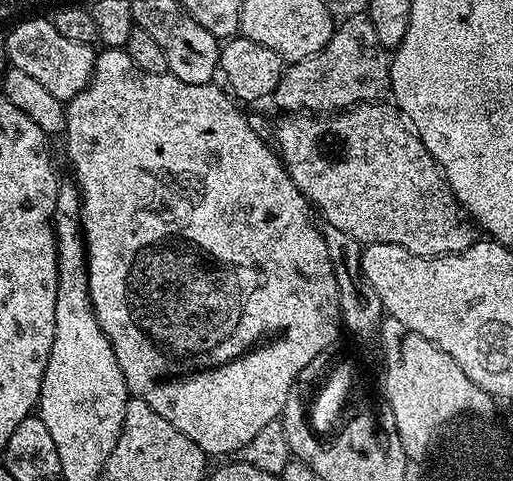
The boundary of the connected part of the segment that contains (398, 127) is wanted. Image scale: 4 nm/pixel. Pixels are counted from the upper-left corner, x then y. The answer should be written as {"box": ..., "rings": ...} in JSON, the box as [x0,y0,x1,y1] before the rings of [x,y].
{"box":[273,104,477,257],"rings":[[[383,104],[352,105],[346,111],[327,111],[319,116],[312,115],[307,111],[295,111],[290,115],[283,115],[283,118],[276,125],[274,122],[273,137],[275,133],[276,139],[279,140],[277,153],[287,167],[287,173],[293,179],[295,186],[299,188],[299,194],[306,197],[318,212],[319,209],[323,212],[324,218],[322,220],[326,224],[337,227],[337,231],[345,231],[345,235],[357,239],[364,246],[393,243],[405,247],[405,251],[409,251],[413,255],[421,255],[422,257],[444,257],[446,253],[465,251],[477,239],[476,226],[469,220],[468,214],[459,208],[459,203],[456,201],[453,191],[447,187],[447,181],[443,178],[443,173],[433,159],[433,155],[429,155],[425,143],[421,143],[421,139],[415,136],[398,108],[392,107],[390,104],[388,104],[389,106]]]}

